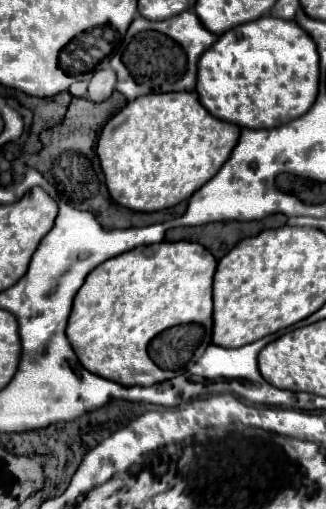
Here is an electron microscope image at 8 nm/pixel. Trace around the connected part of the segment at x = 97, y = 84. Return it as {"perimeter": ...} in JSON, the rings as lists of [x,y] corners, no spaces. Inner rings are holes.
{"perimeter":[[[102,69],[94,73],[88,85],[88,99],[92,101],[106,101],[116,87],[116,73],[112,69]]]}

